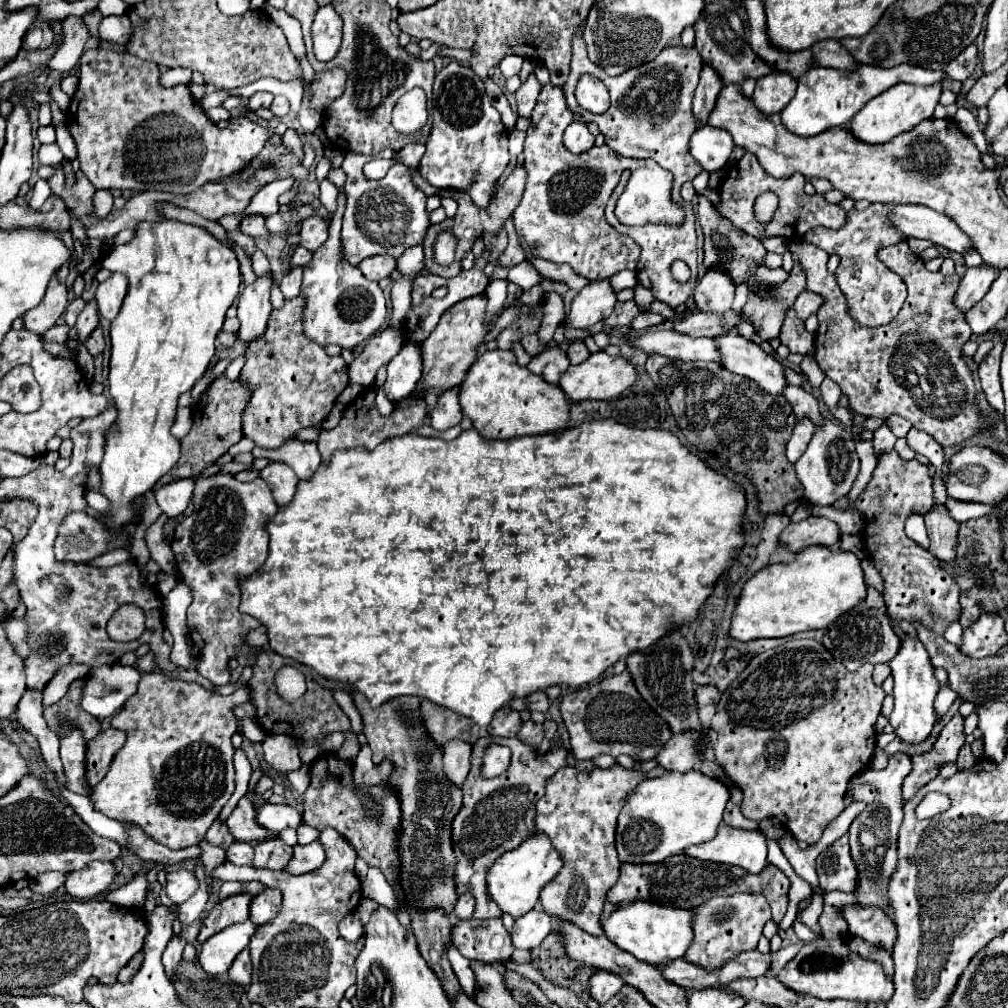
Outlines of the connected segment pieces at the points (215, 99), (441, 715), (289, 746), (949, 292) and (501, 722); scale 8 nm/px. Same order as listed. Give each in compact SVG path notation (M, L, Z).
M213 91L213 93L209 93L209 95L205 95L205 97L201 99L201 107L203 107L205 111L211 109L211 107L217 107L217 105L221 105L221 101L227 99L229 95L235 95L235 91Z
M427 699L421 701L423 709L423 723L427 725L427 731L439 745L445 745L451 739L463 739L475 743L475 739L483 737L483 731L471 723L469 717L459 717L453 711L447 711Z
M267 737L263 743L263 753L265 753L267 764L281 775L297 771L302 762L299 747L295 743L297 741L291 741L289 737Z
M793 241L789 243L789 249L799 255L803 271L807 275L807 289L815 291L825 297L823 309L819 309L819 329L815 337L815 353L813 357L817 359L819 367L825 371L829 379L833 379L843 395L849 399L849 409L857 415L863 417L883 417L887 419L889 415L901 415L911 421L915 429L921 429L929 433L941 447L955 445L955 441L965 441L967 437L973 437L979 431L989 431L997 441L1007 443L1007 433L1005 433L1005 423L1001 417L991 417L983 419L977 403L975 403L975 383L973 375L965 363L965 357L961 353L961 347L969 341L971 329L965 321L965 317L955 311L953 305L953 295L955 289L959 287L959 275L943 275L943 273L929 273L923 267L923 261L911 253L907 243L897 243L891 247L883 247L879 251L879 261L883 261L891 271L895 271L907 285L907 299L905 307L897 313L897 317L883 325L883 327L863 327L857 321L853 321L851 313L847 311L847 299L841 293L835 275L827 273L827 257L825 251L819 249L813 243L807 241Z
M503 707L495 713L495 723L493 723L493 735L499 737L515 737L515 733L519 731L521 725L521 717L517 711L513 711L511 707Z

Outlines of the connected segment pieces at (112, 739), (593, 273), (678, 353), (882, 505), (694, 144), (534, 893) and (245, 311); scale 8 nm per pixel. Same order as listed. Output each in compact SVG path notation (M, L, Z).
M119 729L101 731L95 739L87 741L87 759L85 759L85 781L93 789L109 771L109 765L115 753L123 747L125 733Z
M545 85L537 97L537 105L531 115L531 125L527 129L527 139L525 139L525 171L527 171L527 183L525 183L525 193L515 209L515 229L519 235L525 237L525 241L531 247L531 253L539 259L547 259L551 263L567 263L573 267L573 271L581 277L587 277L591 281L609 277L613 273L619 273L623 269L635 271L637 261L639 261L639 245L631 241L631 237L617 233L607 221L605 221L605 205L617 187L621 173L631 167L633 159L627 159L615 151L611 151L607 145L593 147L587 153L573 155L565 149L561 137L567 125L571 123L573 115L567 107L563 87L555 85Z
M657 329L657 331L647 331L643 335L635 335L627 339L633 347L641 349L647 355L663 355L671 361L715 361L723 365L717 341L709 337L693 339L685 337L681 333L669 331L669 329Z
M895 451L883 453L877 461L873 479L861 493L855 503L855 509L867 519L865 527L865 545L869 557L875 561L877 571L885 579L885 603L893 623L907 619L909 623L923 621L935 633L943 633L951 621L959 619L959 585L941 569L939 559L921 549L911 541L903 525L911 513L925 515L933 507L933 477L927 471L927 465L911 459L901 461Z
M705 125L697 129L689 141L689 153L705 171L719 171L729 161L733 151L733 139L727 131Z
M529 837L517 849L503 853L487 871L487 891L489 897L499 905L503 913L519 919L529 913L539 901L539 889L553 881L555 873L559 873L563 861L559 861L559 853L551 849L551 841L547 837Z
M271 275L259 277L255 283L247 285L245 291L239 297L237 305L237 317L241 321L239 337L245 341L253 341L255 337L263 335L267 329L267 319L273 311L271 307Z

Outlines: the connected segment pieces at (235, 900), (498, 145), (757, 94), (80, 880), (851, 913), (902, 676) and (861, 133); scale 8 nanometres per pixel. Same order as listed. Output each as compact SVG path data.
M241 893L241 895L231 895L227 899L223 899L221 903L217 903L209 915L203 919L201 931L197 935L197 941L203 943L207 941L213 933L219 933L221 929L233 925L233 923L241 923L247 921L247 913L249 913L249 901L251 895Z
M451 61L445 65L433 85L433 129L431 135L425 143L427 151L419 163L419 173L439 189L457 189L457 191L467 191L471 201L479 207L485 209L491 203L491 193L499 177L503 175L505 167L509 165L509 151L507 151L507 129L501 123L501 115L491 107L485 85L479 75L473 73L473 69L459 65L457 61Z
M769 73L761 79L757 79L755 91L753 91L753 103L759 111L773 115L781 113L783 107L793 99L797 89L797 81L785 73Z
M91 861L81 871L69 873L65 881L67 895L77 901L89 901L109 889L115 877L115 865L109 861Z
M859 905L841 907L841 917L849 925L849 933L857 935L869 943L881 943L891 949L897 937L893 919L883 909L863 909Z
M905 635L901 639L901 647L899 647L897 655L889 661L889 667L891 667L893 681L895 681L895 695L893 695L895 707L893 707L893 713L889 717L889 723L893 725L893 729L895 729L893 733L901 741L905 741L909 745L919 745L929 737L929 733L935 725L933 699L939 693L941 683L933 675L933 665L931 665L929 653L923 647L923 643L919 641L919 637Z
M893 85L891 89L887 89L887 93L881 93L879 97L873 97L851 121L849 121L849 131L851 135L859 141L877 145L877 143L887 143L893 137L897 137L899 133L911 131L917 123L921 123L923 119L931 119L933 111L939 103L939 95L941 95L941 85L933 85L933 87L919 87L919 85Z

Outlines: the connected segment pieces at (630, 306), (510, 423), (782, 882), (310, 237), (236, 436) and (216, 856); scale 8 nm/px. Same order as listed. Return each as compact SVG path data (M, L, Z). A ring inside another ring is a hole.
M627 301L627 303L617 303L615 311L611 313L611 317L605 321L605 325L629 325L637 315L639 315L639 307L635 305L635 301Z
M485 351L461 383L459 401L473 427L487 439L513 439L523 435L545 435L569 427L569 401L565 393L543 377L519 367L513 353Z
M685 853L673 855L667 861L655 863L655 865L627 865L627 863L623 863L621 877L607 893L607 899L613 905L621 905L625 901L645 899L645 901L655 901L659 905L675 905L681 909L695 909L695 907L703 905L703 901L707 901L715 895L731 895L735 891L763 893L771 905L775 923L779 923L787 911L789 879L775 865L767 865L767 869L763 869L763 873L759 873L759 875L749 875L749 873L743 873L743 869L735 869L731 865L711 865L709 861L695 861L693 857L687 857Z
M319 217L305 219L301 233L299 233L301 237L299 245L305 247L307 251L317 251L327 241L327 227L329 223L325 219L319 219Z
M225 375L217 377L209 389L195 401L195 405L191 407L193 413L193 427L189 431L187 437L181 439L181 457L179 461L173 465L173 469L155 485L163 487L169 481L175 479L183 479L183 477L199 477L207 467L211 467L221 455L225 455L229 451L229 447L233 447L235 443L239 443L243 439L243 423L241 423L241 415L247 407L251 399L251 389L247 389L247 385L243 385L239 379L231 381Z
M201 839L197 843L197 847L201 849L201 859L203 859L203 865L205 865L205 873L207 873L207 879L211 883L211 869L225 861L225 849L211 845L207 839Z

